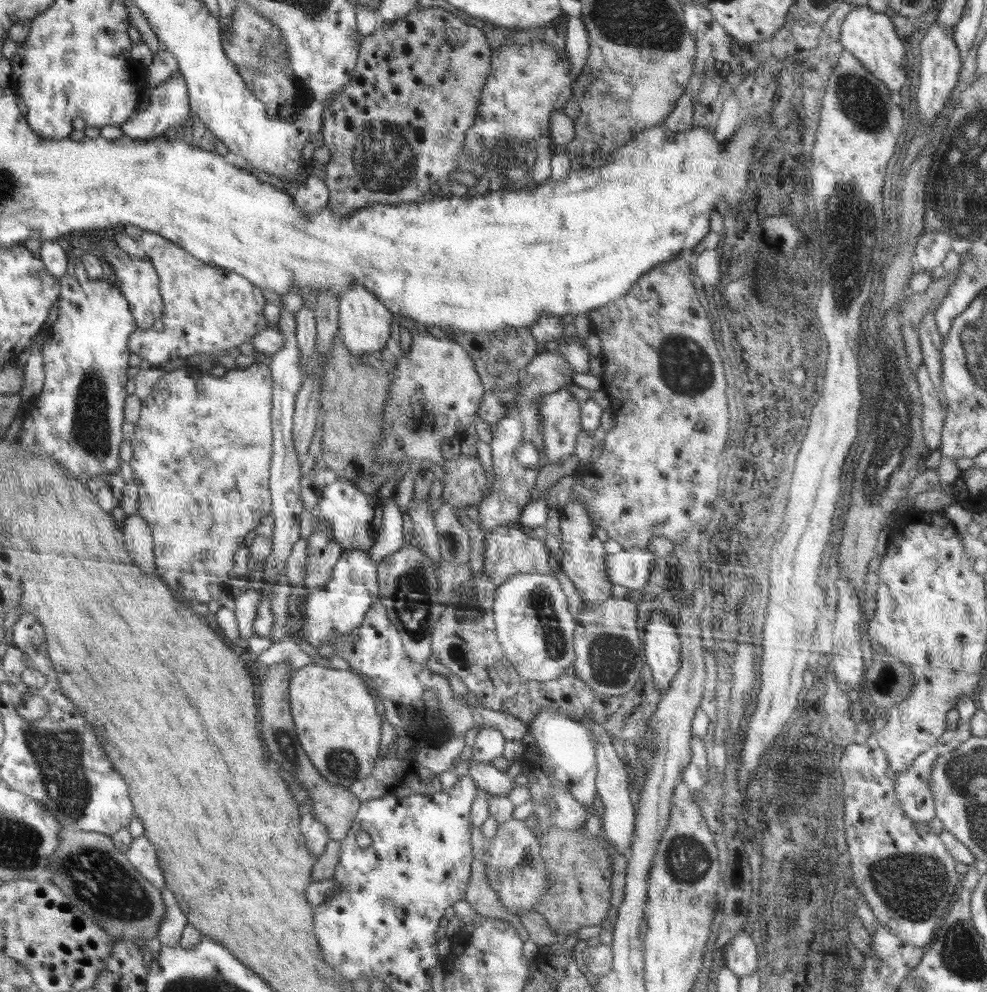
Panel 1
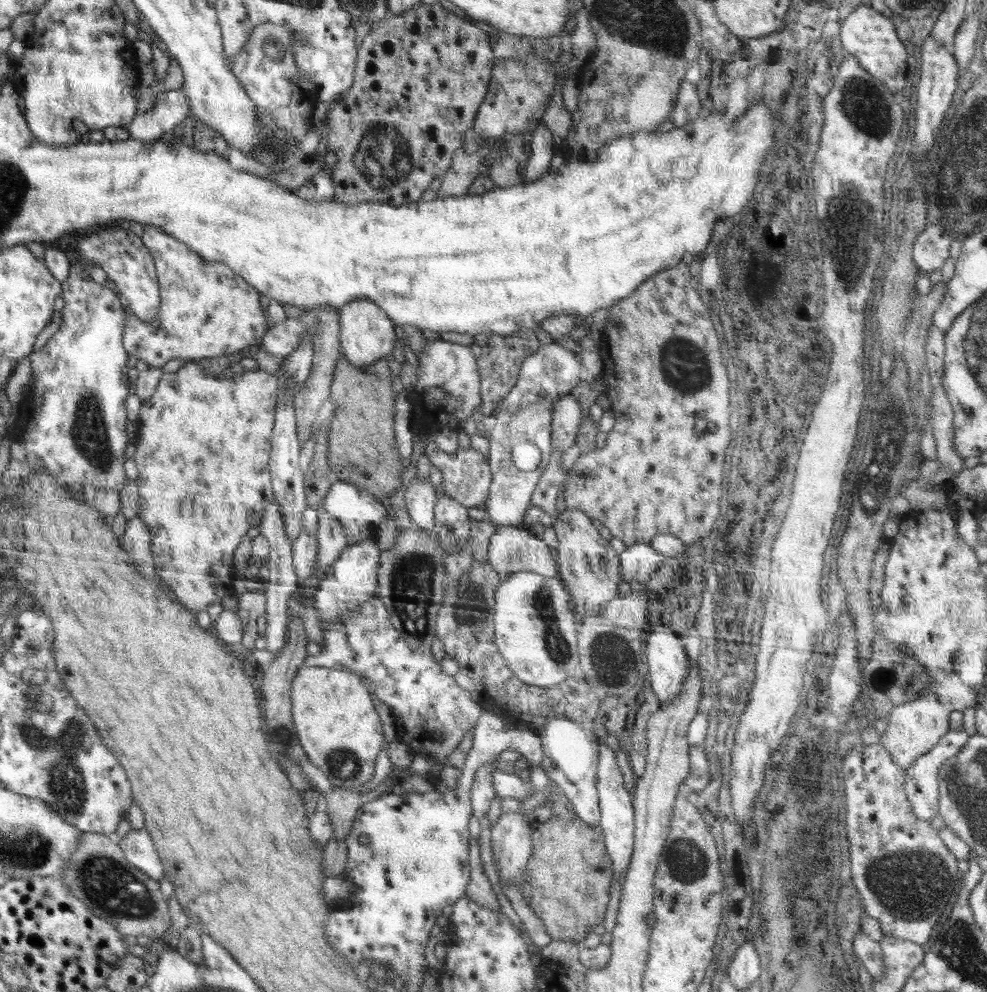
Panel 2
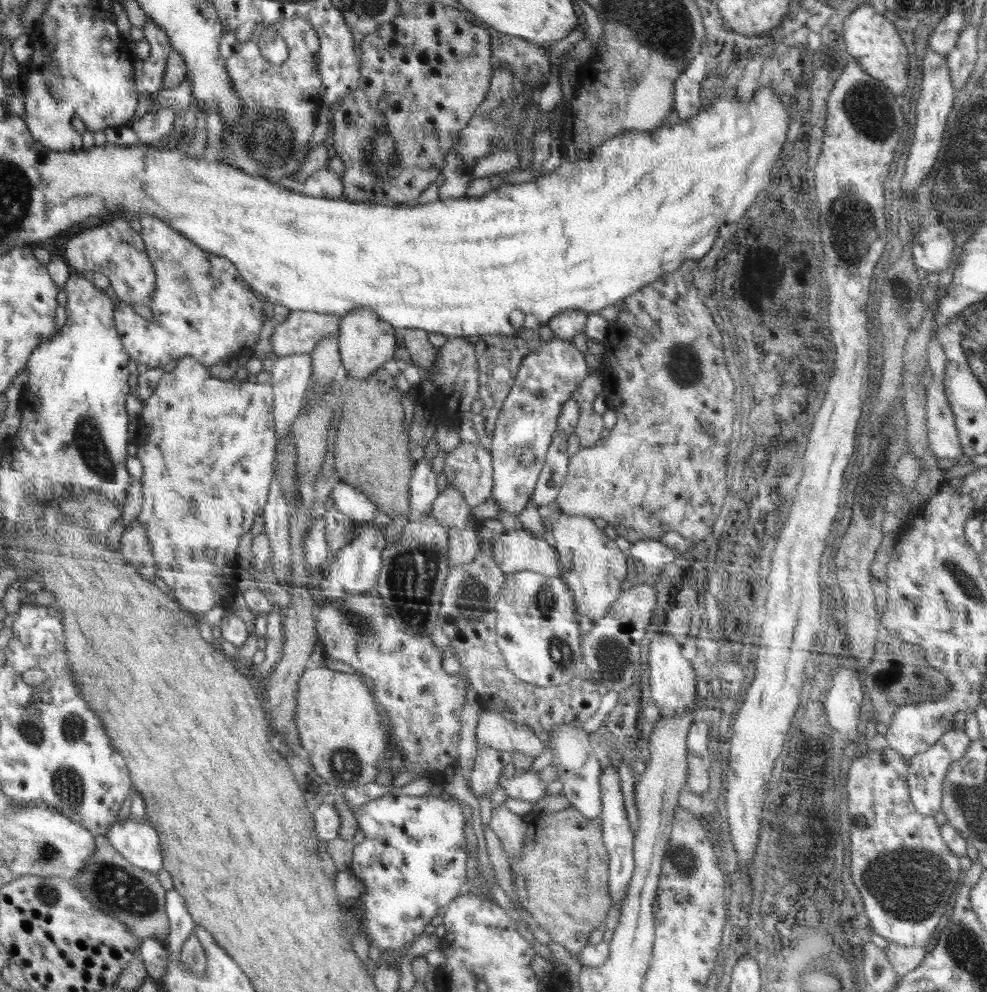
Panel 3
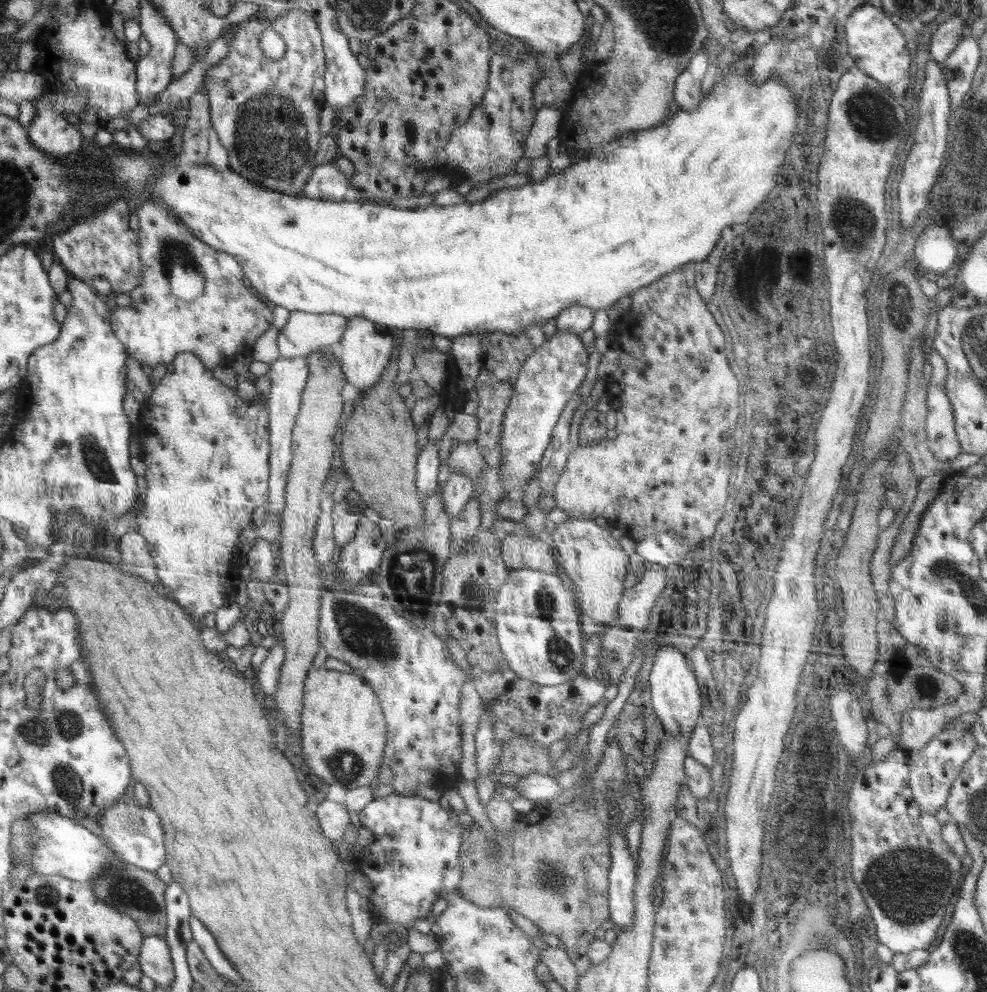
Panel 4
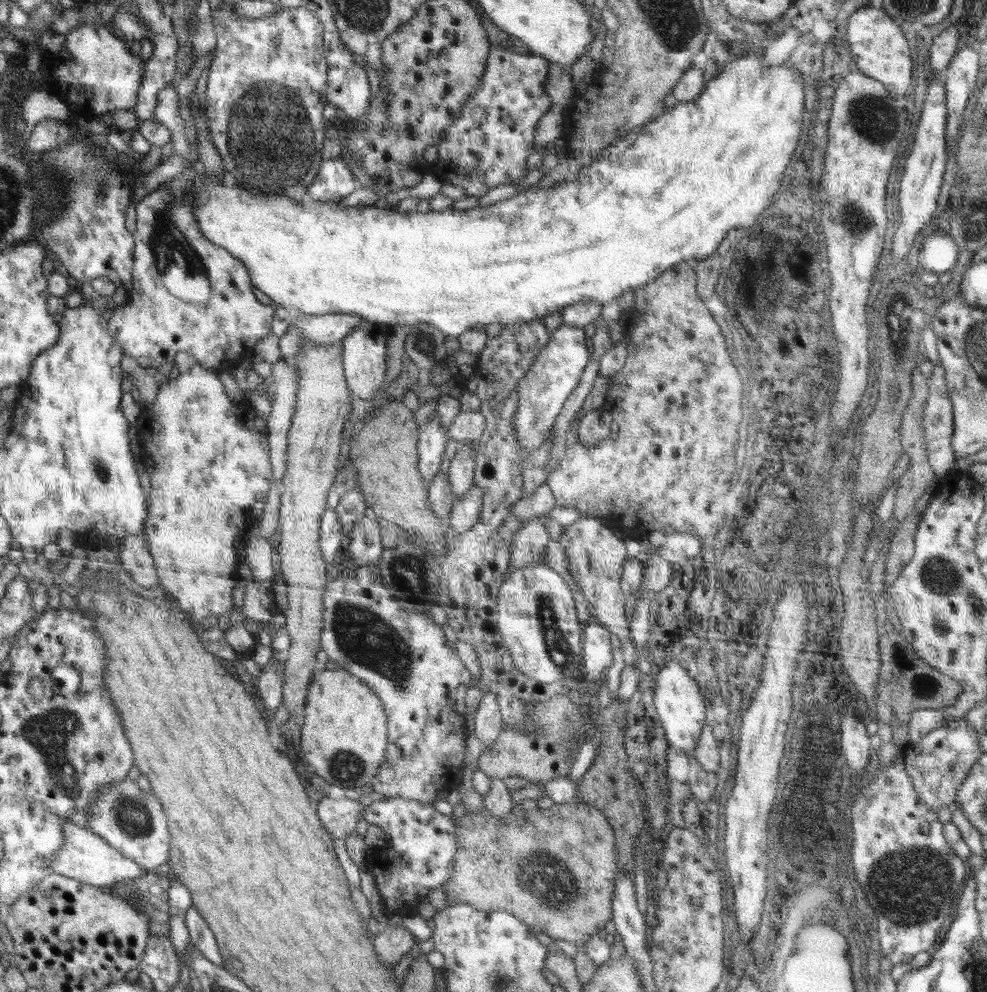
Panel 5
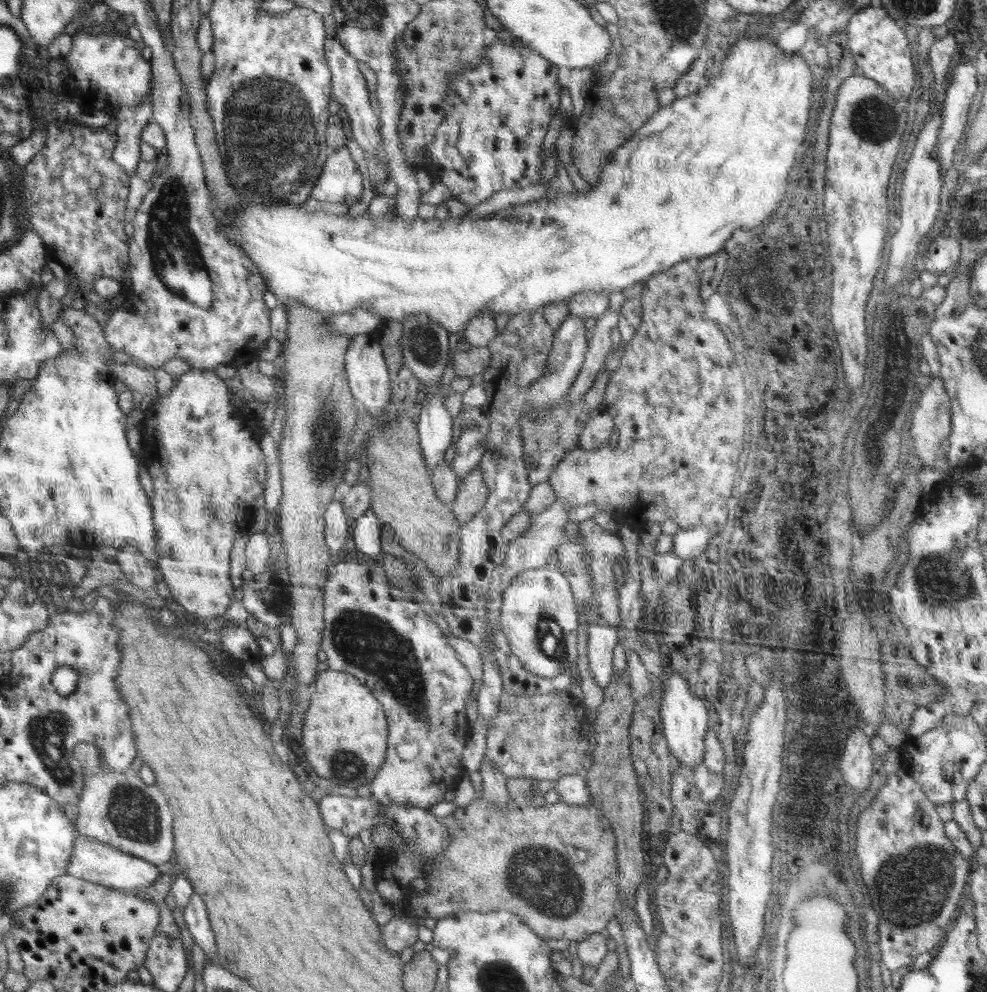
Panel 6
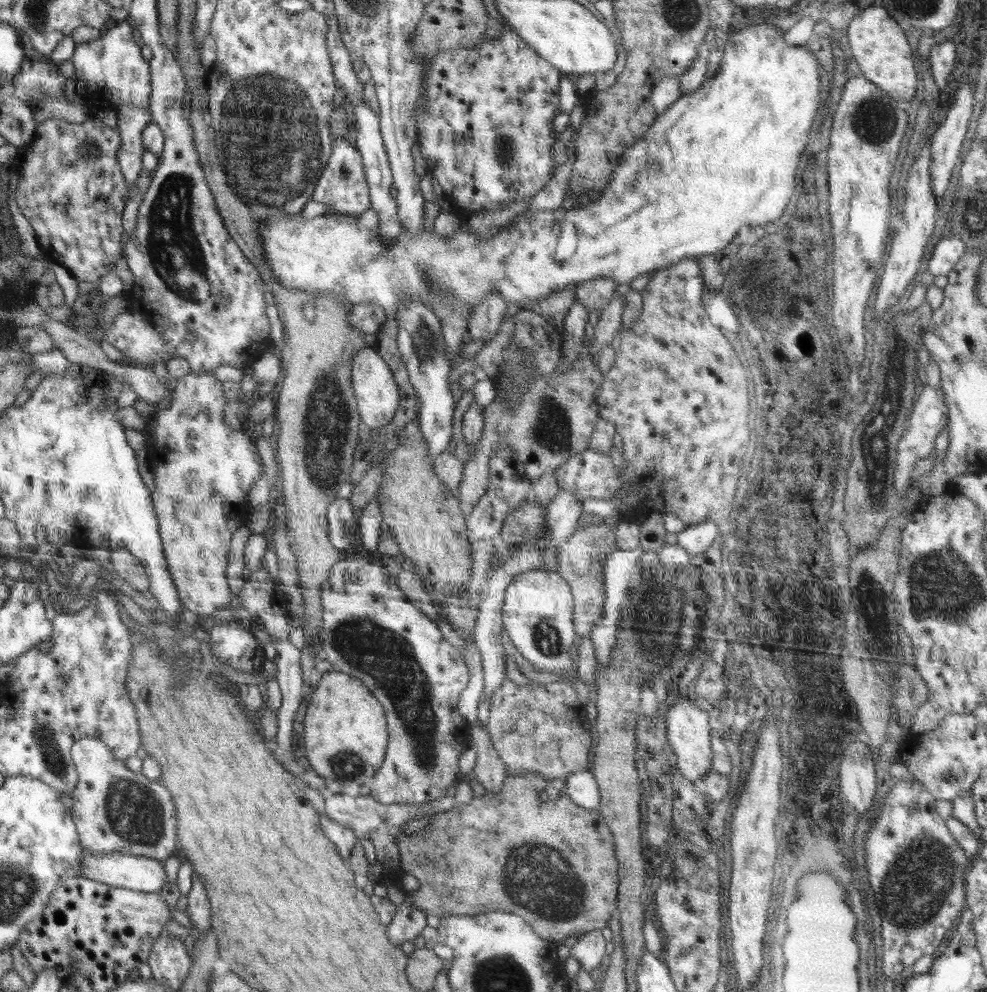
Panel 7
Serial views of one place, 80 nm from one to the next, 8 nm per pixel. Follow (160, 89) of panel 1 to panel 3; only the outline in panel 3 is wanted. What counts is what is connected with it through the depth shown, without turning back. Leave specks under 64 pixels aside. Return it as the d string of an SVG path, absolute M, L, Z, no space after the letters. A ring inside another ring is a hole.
M158 110L156 114L150 113L140 117L133 123L131 130L136 133L140 143L154 143L162 136L173 133L174 125L173 110Z

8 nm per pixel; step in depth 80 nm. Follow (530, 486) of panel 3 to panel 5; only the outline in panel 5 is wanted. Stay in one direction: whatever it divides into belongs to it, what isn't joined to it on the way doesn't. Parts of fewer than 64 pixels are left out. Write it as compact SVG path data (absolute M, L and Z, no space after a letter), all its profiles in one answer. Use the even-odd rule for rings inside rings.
M563 324L551 333L548 344L531 362L526 374L518 380L518 398L516 412L513 416L513 427L522 462L547 438L547 434L553 428L566 399L578 386L590 356L589 339L584 334L584 329Z

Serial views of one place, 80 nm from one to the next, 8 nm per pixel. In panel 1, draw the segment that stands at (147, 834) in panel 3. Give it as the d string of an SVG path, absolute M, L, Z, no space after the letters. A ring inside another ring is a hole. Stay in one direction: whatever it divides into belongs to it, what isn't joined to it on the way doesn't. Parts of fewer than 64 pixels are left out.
M144 835L140 838L134 838L130 848L125 853L126 859L137 868L138 872L161 890L165 888L166 882L162 870L158 867L156 854L153 843Z

